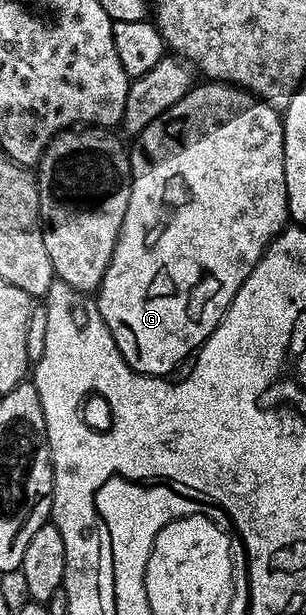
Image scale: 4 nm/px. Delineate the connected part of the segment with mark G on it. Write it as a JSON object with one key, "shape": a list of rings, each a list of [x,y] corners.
{"shape":[[[205,81],[202,82],[202,84],[202,87],[197,87],[197,85],[190,86],[189,92],[187,92],[178,103],[171,105],[171,109],[167,109],[158,119],[151,121],[151,125],[147,125],[147,129],[143,129],[140,135],[136,136],[134,143],[137,144],[131,147],[131,154],[129,156],[129,164],[133,170],[133,180],[131,181],[131,201],[127,201],[127,217],[123,217],[123,229],[119,229],[119,241],[115,245],[115,253],[111,253],[111,261],[107,265],[107,273],[103,273],[101,286],[98,287],[95,292],[97,308],[101,314],[101,319],[107,325],[111,337],[115,337],[115,345],[119,349],[119,353],[125,358],[127,365],[141,375],[168,376],[168,371],[175,370],[189,354],[190,358],[194,352],[204,345],[207,337],[219,325],[219,321],[223,317],[225,310],[231,305],[235,293],[239,293],[243,281],[247,281],[247,277],[251,277],[251,269],[255,269],[255,265],[265,255],[265,251],[271,245],[271,241],[281,231],[285,230],[287,224],[290,222],[289,202],[287,201],[287,177],[285,176],[285,125],[282,112],[278,110],[278,108],[272,107],[270,103],[265,103],[263,100],[258,99],[257,96],[249,94],[248,91],[234,87],[232,83]]]}

